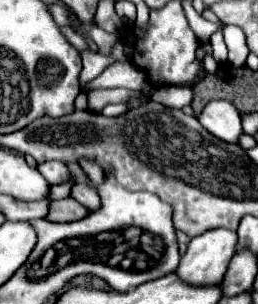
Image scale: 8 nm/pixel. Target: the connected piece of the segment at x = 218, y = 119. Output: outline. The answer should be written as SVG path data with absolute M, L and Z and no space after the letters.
M214 100L210 104L206 104L206 108L200 114L200 124L214 134L216 138L230 142L230 144L238 144L242 132L242 120L234 108L234 104L230 104L228 100Z

